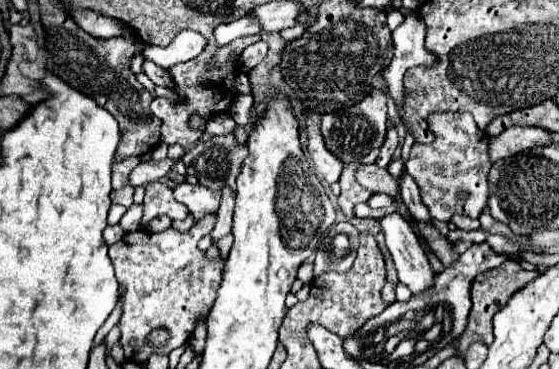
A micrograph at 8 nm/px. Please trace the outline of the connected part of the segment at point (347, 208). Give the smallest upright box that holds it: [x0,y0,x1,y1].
[337,164,373,220]

